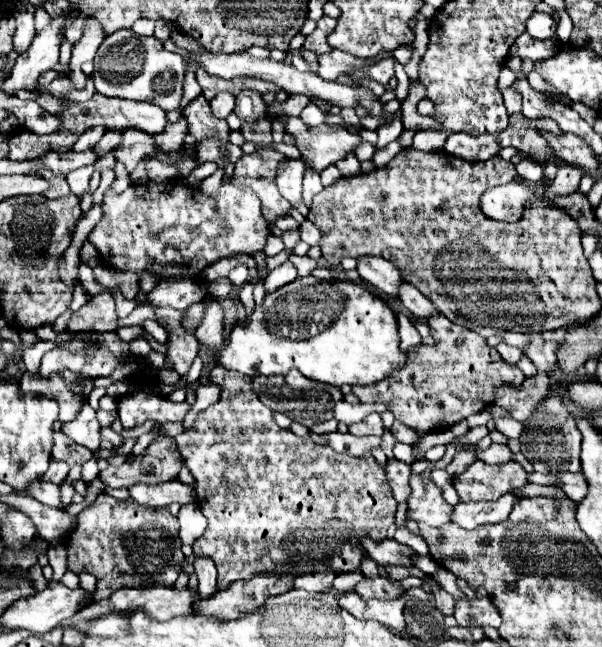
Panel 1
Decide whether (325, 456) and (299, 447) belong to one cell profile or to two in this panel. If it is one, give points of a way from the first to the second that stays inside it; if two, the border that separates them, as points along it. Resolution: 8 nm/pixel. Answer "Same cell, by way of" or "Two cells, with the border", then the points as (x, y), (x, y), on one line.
Same cell, by way of (312, 453)

